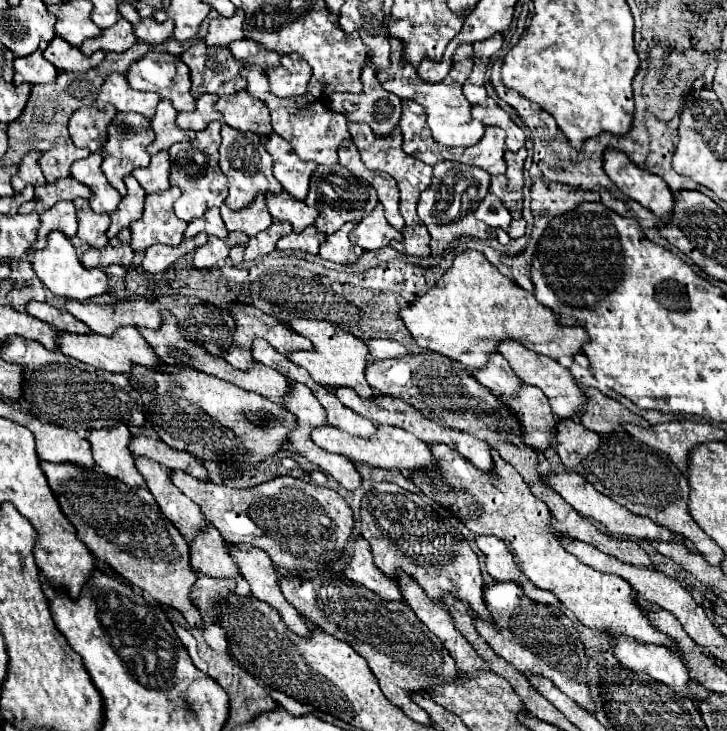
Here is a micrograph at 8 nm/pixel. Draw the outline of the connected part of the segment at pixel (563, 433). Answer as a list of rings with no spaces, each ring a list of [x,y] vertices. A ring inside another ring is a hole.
[[[573,419],[559,421],[555,425],[555,449],[557,453],[567,453],[565,457],[559,457],[568,470],[574,470],[585,457],[595,453],[597,443],[599,435]]]

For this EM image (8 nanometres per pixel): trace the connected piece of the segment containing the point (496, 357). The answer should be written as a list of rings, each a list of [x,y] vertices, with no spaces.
[[[493,353],[483,369],[465,369],[465,371],[471,377],[475,377],[483,387],[487,387],[503,397],[513,397],[521,383],[519,377],[515,377],[509,363],[499,353]]]

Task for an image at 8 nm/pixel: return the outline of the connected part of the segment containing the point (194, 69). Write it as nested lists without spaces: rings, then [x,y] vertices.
[[[199,39],[181,55],[181,59],[191,71],[191,95],[195,99],[203,93],[223,97],[247,87],[247,81],[241,77],[243,63],[235,61],[229,49],[211,49]]]

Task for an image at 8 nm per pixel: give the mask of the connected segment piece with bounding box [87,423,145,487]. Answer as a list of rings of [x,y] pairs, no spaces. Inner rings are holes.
[[[123,423],[109,429],[91,429],[87,435],[95,463],[97,467],[101,467],[103,473],[131,487],[139,487],[145,485],[145,481],[137,473],[137,467],[133,463],[133,455],[127,447],[129,439],[131,439],[131,431]]]

